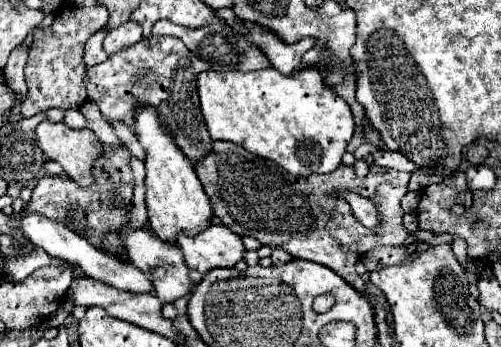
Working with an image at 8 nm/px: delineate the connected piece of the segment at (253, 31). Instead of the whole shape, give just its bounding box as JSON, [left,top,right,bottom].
[247,23,315,75]

